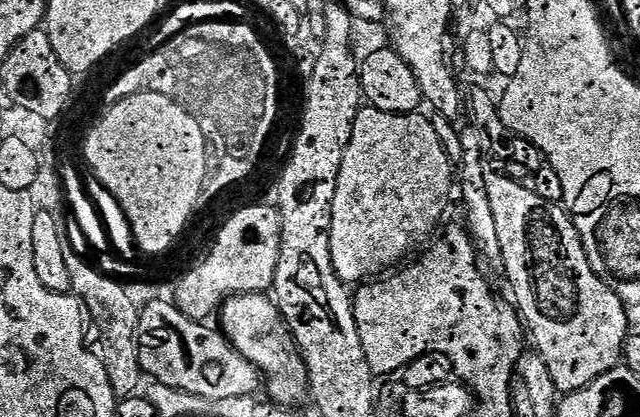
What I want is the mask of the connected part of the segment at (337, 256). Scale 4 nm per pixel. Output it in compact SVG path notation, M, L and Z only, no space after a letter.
M363 107L351 126L350 141L342 155L334 196L330 199L330 257L339 280L346 286L357 285L383 270L393 269L417 240L439 227L438 219L445 214L449 200L450 156L437 130L422 114L397 116Z

